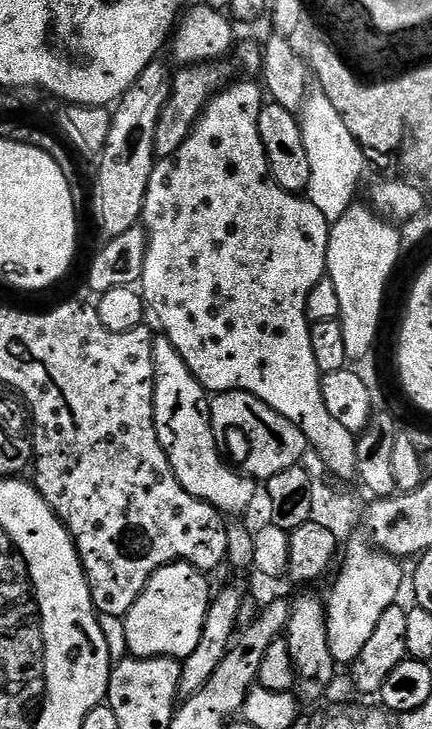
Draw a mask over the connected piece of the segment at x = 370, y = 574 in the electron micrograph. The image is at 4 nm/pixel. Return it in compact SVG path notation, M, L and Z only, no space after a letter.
M371 543L356 544L344 556L344 565L332 584L332 593L326 596L330 654L335 663L351 666L366 646L370 634L390 606L401 598L400 587L405 587L406 572L399 559L380 551Z

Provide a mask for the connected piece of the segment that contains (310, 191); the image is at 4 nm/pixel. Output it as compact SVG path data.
M316 88L309 93L298 119L310 163L310 182L306 189L306 198L321 211L329 224L336 223L355 201L354 192L364 172L367 153L348 131L323 89Z

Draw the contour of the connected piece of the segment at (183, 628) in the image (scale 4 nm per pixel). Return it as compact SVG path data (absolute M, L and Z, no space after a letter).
M177 562L158 569L146 582L138 602L122 619L126 632L126 646L137 660L165 656L183 662L194 654L202 642L208 605L214 599L213 589L208 589L209 577L192 564Z

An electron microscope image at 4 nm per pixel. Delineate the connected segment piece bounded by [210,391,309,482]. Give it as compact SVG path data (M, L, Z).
M241 391L219 393L211 401L210 411L212 413L212 427L216 429L217 433L224 434L227 428L233 428L234 431L244 435L249 452L248 461L245 462L243 471L257 482L267 482L274 474L297 467L303 461L300 459L303 458L304 452L309 451L308 439L302 434L299 424L291 424L286 418L282 418L282 414L278 414L270 406L266 406L266 402L262 402L254 394Z

